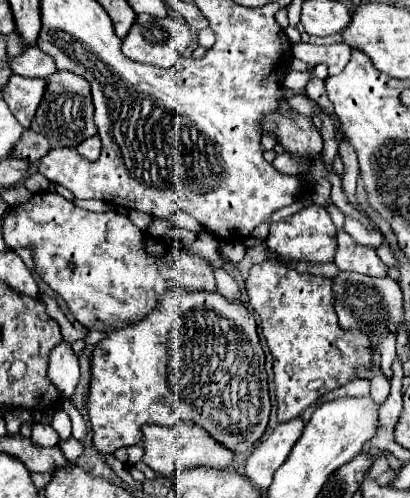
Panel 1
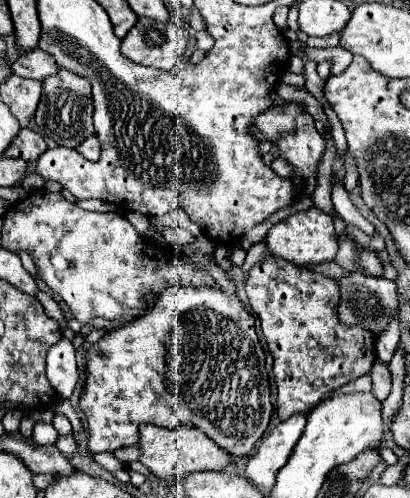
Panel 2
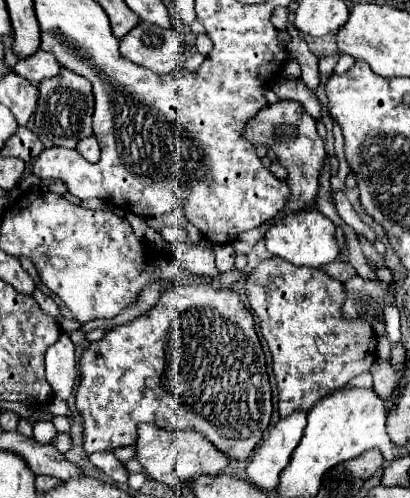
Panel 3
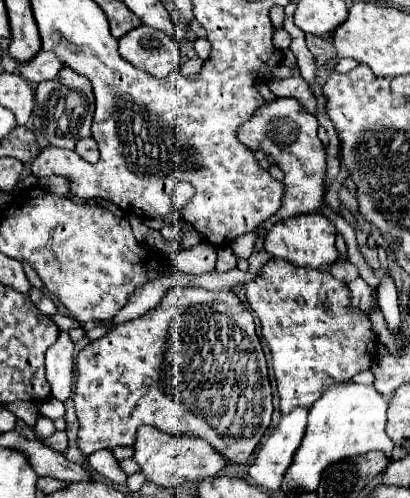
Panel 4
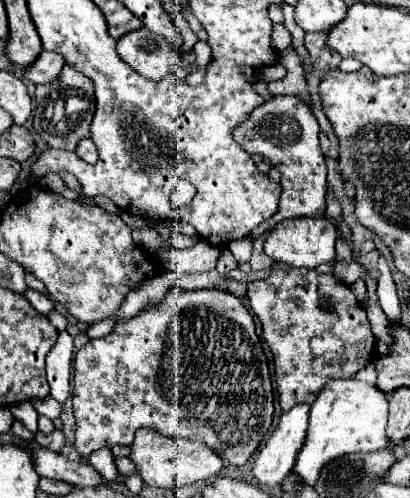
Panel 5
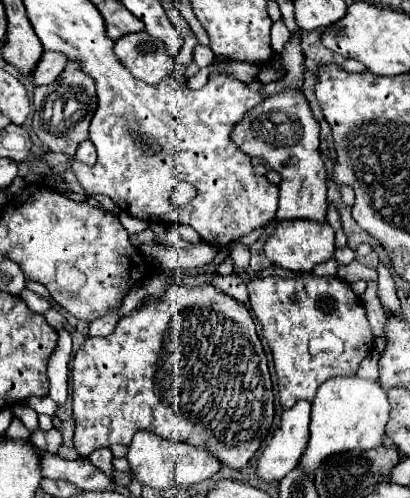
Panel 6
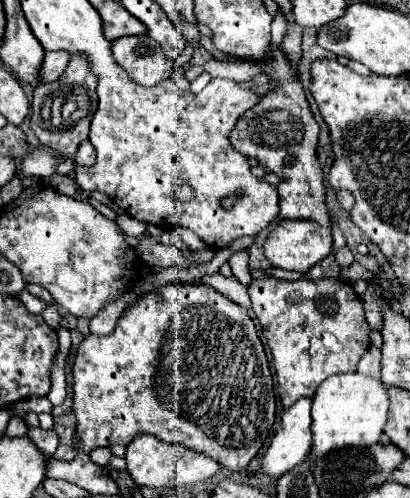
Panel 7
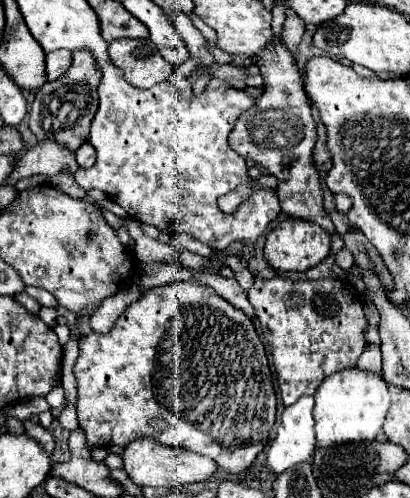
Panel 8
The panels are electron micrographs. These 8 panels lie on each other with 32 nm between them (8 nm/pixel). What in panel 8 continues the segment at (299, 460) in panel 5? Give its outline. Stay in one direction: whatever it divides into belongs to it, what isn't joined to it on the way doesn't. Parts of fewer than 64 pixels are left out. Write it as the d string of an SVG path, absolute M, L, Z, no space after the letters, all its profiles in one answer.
M358 368L342 370L328 376L314 394L314 432L316 448L332 448L348 442L372 442L382 430L386 412L390 408L388 384L382 376L372 376Z

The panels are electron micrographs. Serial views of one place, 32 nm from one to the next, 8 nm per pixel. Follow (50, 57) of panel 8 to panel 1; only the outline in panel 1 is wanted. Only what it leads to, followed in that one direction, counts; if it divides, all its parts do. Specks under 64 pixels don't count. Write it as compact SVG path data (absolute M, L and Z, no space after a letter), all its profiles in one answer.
M28 46L22 54L10 58L10 68L14 74L26 76L26 78L48 78L56 72L54 60L48 58L38 46Z

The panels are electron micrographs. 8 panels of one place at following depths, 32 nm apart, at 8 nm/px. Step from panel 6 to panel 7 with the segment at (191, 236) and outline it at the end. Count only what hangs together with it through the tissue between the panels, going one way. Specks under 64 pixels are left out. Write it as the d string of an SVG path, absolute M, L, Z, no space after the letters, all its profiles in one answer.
M178 227L176 231L178 232L180 239L189 250L202 250L207 246L194 232L189 229Z

